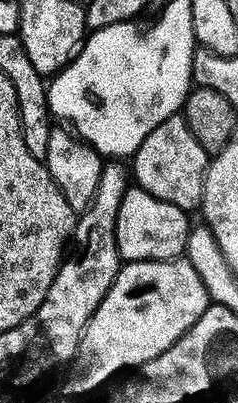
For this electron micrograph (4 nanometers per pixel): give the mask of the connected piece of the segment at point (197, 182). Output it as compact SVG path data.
M183 115L170 117L136 151L133 158L133 177L138 188L178 209L198 210L203 203L207 182L209 156L205 147L194 137L190 123Z

